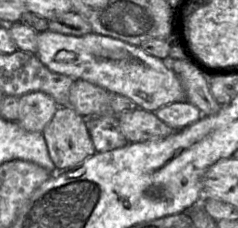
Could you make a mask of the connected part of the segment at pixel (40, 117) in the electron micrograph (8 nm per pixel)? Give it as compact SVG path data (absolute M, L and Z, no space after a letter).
M35 91L19 97L17 123L26 131L42 132L58 109L56 101L48 94Z

